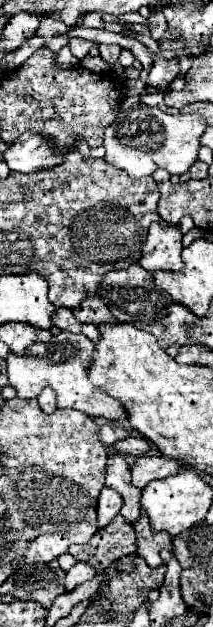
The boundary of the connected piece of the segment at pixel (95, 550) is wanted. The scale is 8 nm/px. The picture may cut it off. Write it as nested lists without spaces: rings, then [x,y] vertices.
[[[120,514],[104,528],[100,528],[86,544],[68,550],[78,562],[90,564],[96,572],[104,572],[112,562],[122,556],[134,554],[134,528]]]

